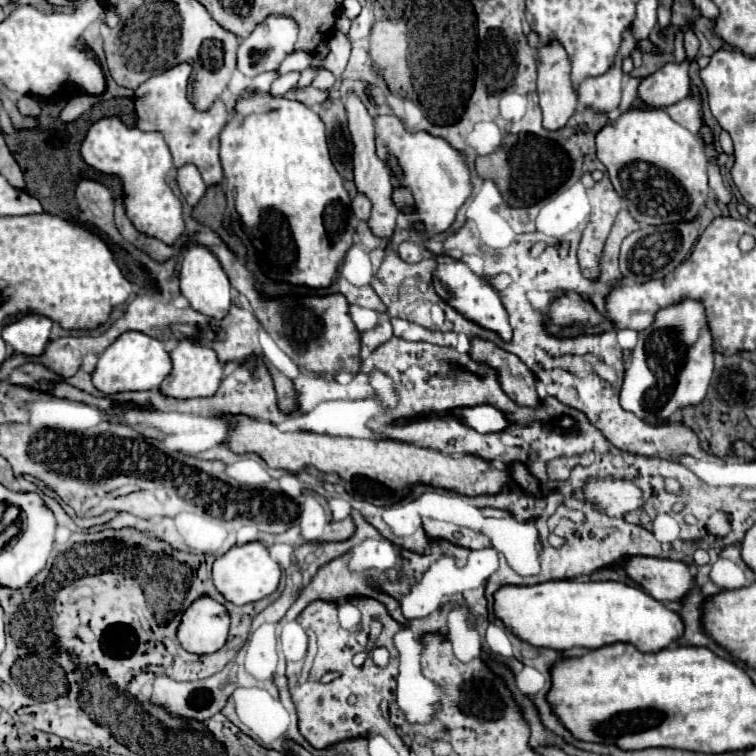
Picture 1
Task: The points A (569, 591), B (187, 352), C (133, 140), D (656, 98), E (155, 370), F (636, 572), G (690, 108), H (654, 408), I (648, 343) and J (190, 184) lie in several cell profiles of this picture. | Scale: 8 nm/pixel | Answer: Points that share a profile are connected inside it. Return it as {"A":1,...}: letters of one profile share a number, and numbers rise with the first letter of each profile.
{"A":1,"B":2,"C":3,"D":4,"E":5,"F":6,"G":7,"H":8,"I":8,"J":9}

